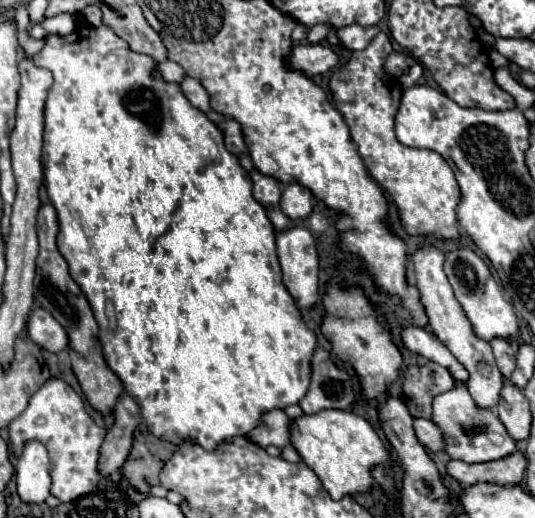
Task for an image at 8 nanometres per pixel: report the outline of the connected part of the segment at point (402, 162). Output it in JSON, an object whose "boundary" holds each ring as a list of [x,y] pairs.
{"boundary":[[[379,32],[365,50],[351,54],[351,60],[335,72],[329,82],[335,108],[343,114],[369,176],[393,198],[401,228],[409,236],[435,236],[439,240],[459,242],[461,232],[457,222],[457,204],[461,202],[461,188],[453,170],[437,152],[407,148],[395,138],[393,120],[403,90],[399,82],[383,70],[383,62],[391,50],[393,46],[389,36]]]}

